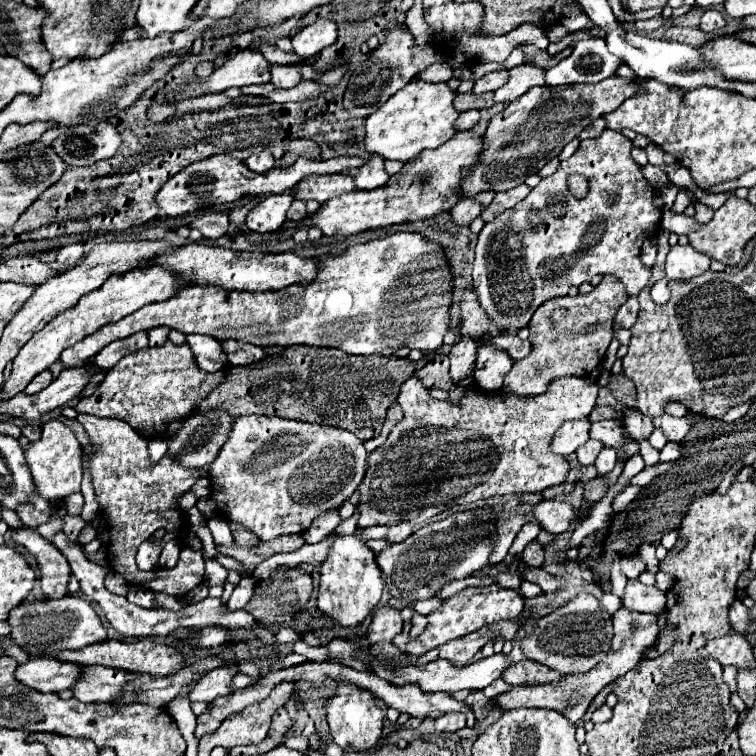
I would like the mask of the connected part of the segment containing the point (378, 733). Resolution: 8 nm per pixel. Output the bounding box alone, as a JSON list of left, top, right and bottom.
[326,680,384,752]

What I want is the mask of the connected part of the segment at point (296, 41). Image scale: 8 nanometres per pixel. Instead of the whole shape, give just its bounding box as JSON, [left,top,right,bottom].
[292,20,338,58]

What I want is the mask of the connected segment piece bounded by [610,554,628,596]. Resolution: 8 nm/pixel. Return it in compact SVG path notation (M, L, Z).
M616 555L614 564L612 564L612 594L616 594L616 596L622 596L624 594L624 588L626 588L626 584L628 579L624 578L624 574L620 572L620 562L622 560L622 556Z

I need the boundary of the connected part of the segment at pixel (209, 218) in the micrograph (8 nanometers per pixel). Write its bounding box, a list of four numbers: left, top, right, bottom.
[190,212,230,240]

